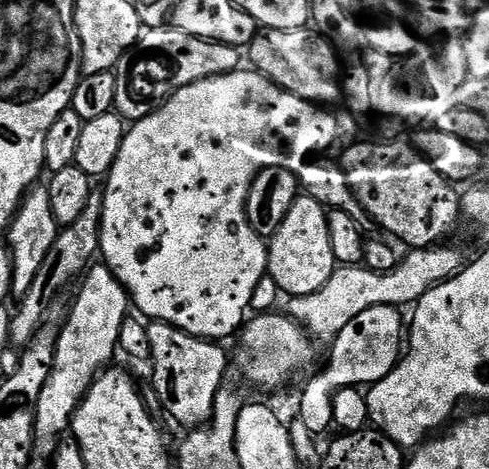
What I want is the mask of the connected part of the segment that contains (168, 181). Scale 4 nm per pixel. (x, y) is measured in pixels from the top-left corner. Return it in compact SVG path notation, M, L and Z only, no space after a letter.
M240 67L232 73L217 75L209 79L201 79L197 83L189 83L189 87L181 87L168 101L153 110L149 116L134 122L123 137L121 151L117 151L117 163L107 172L103 194L103 214L99 228L99 253L102 264L123 285L130 304L144 313L144 318L151 321L164 321L194 337L205 337L209 341L218 342L219 337L227 337L230 333L238 334L245 318L251 309L253 290L257 283L269 273L269 245L264 238L249 227L247 218L247 196L253 179L263 169L269 167L285 167L298 170L300 166L310 162L316 155L323 155L327 148L339 137L339 121L330 113L330 108L320 107L314 101L306 101L297 95L287 92L281 85L274 85L268 77L251 67Z

